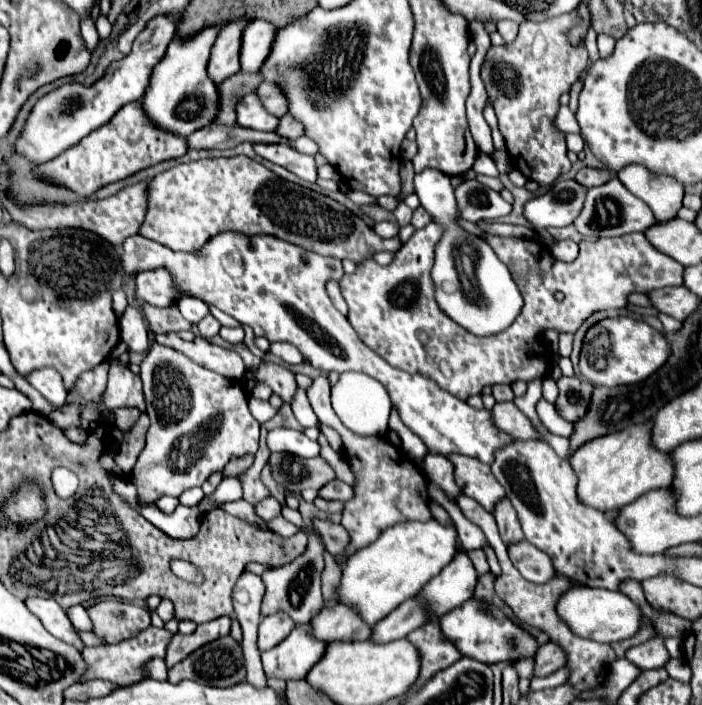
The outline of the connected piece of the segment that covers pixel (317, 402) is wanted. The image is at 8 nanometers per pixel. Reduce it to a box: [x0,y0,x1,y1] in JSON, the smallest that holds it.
[306,376,432,566]

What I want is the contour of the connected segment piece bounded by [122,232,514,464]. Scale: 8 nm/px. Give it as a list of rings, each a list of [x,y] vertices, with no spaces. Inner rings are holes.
[[[224,232],[214,236],[198,254],[172,252],[154,240],[132,236],[122,244],[122,266],[126,272],[156,270],[166,266],[180,288],[192,292],[208,304],[214,304],[240,324],[252,326],[256,336],[264,336],[270,342],[294,344],[304,354],[306,362],[324,374],[342,374],[352,370],[376,378],[388,390],[402,422],[422,438],[430,454],[450,456],[464,452],[464,456],[478,456],[480,462],[492,464],[494,454],[514,442],[512,436],[492,424],[492,414],[486,408],[476,410],[468,406],[466,402],[444,392],[428,376],[392,368],[358,340],[348,318],[334,308],[326,294],[326,282],[340,280],[344,276],[340,260],[312,254],[274,236]]]

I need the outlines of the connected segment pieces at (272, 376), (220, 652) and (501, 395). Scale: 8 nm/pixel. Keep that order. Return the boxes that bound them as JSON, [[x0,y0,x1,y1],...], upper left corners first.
[[254,362,296,402],[168,636,246,688],[492,384,514,402]]

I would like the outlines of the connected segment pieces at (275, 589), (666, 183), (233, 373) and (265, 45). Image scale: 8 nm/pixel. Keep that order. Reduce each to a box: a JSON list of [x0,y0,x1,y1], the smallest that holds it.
[[261,534,324,622],[618,164,684,224],[155,334,246,380],[240,20,276,72]]

